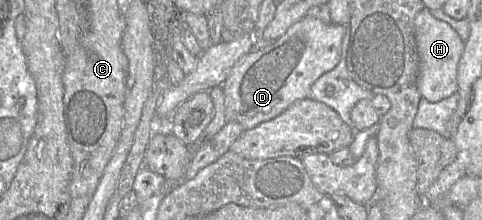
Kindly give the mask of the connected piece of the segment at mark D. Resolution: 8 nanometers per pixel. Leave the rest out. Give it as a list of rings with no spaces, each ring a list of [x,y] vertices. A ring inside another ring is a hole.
[[[305,16],[293,24],[280,38],[267,47],[253,48],[243,55],[232,68],[222,87],[225,93],[225,113],[228,121],[238,122],[245,130],[269,121],[294,102],[308,98],[311,86],[324,73],[336,67],[341,58],[341,47],[347,25],[324,23],[319,19]]]

